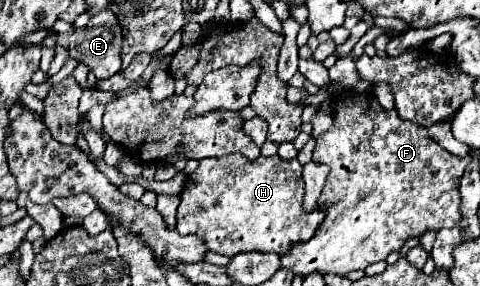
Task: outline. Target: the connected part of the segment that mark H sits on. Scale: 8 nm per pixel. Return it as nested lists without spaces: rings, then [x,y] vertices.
[[[229,154],[225,158],[203,158],[199,168],[187,178],[183,192],[179,194],[181,204],[177,208],[177,232],[195,234],[205,238],[211,252],[223,256],[235,256],[241,252],[275,252],[279,256],[287,254],[295,244],[313,238],[317,226],[325,218],[323,210],[305,214],[303,210],[303,176],[301,164],[293,160],[281,160],[279,156],[249,162],[241,154]]]

